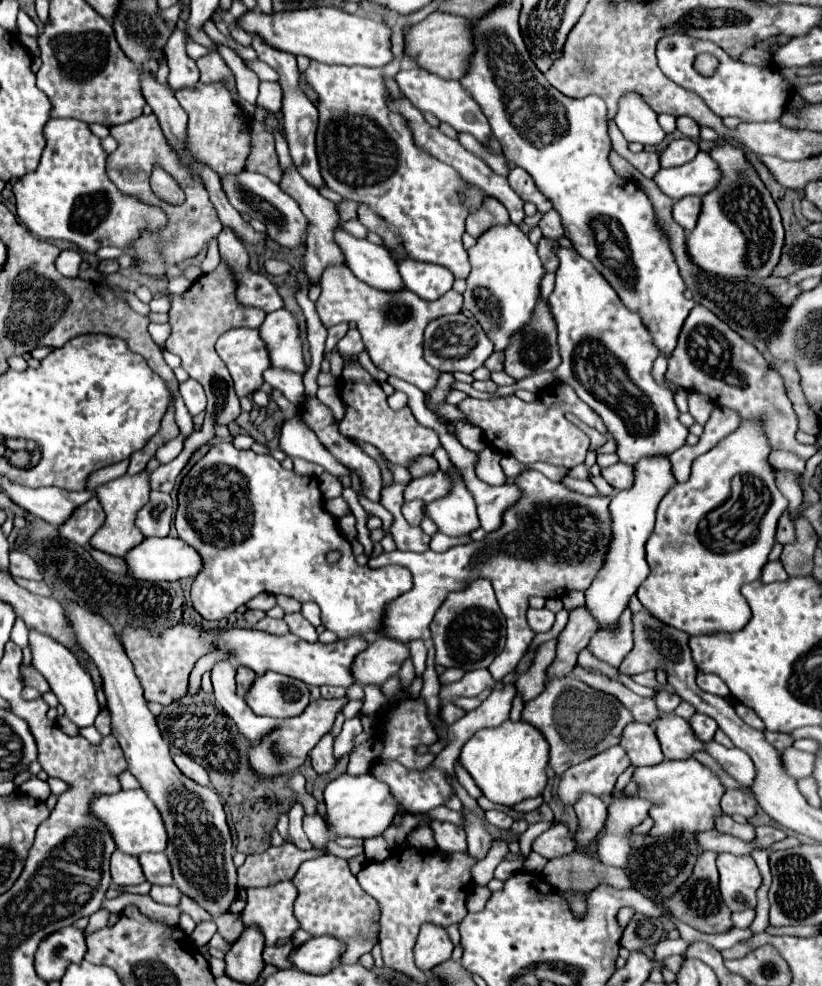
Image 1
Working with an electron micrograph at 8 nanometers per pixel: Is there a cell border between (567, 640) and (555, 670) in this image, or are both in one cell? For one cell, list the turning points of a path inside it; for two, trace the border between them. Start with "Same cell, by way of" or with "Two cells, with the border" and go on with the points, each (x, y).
Same cell, by way of (568, 658)

